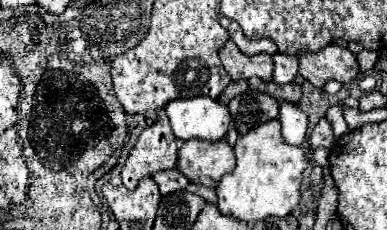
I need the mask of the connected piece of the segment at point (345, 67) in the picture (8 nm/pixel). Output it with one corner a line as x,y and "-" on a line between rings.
336,43
324,45
320,51
300,51
298,73
314,87
322,87
328,79
350,83
358,77
358,63
348,47

